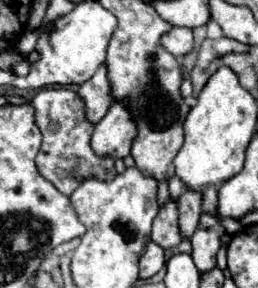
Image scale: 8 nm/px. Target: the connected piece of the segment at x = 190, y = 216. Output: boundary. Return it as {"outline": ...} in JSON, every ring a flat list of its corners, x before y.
{"outline":[[186,191,180,195,178,199,178,225,180,225,180,235,184,239,192,237,192,233,196,231,196,225,200,221,200,215,202,215,202,195,198,191]]}

